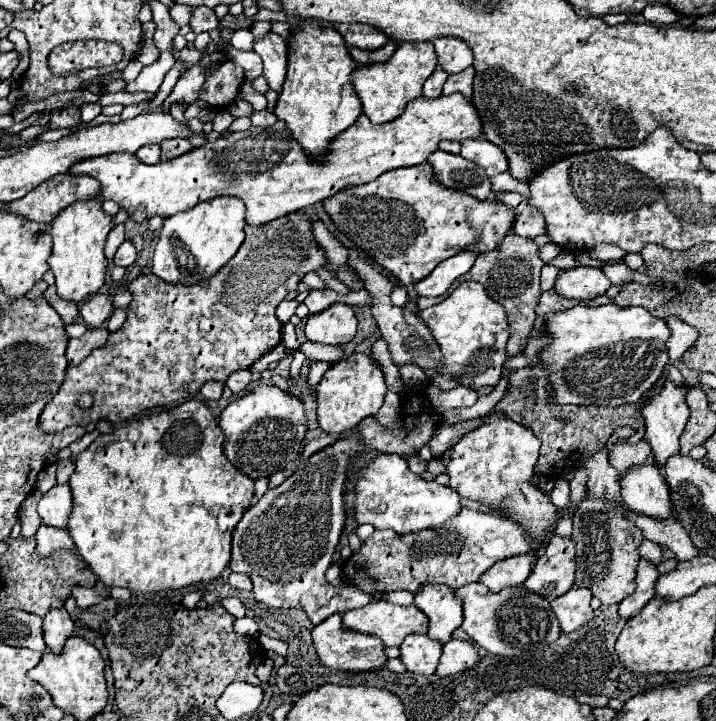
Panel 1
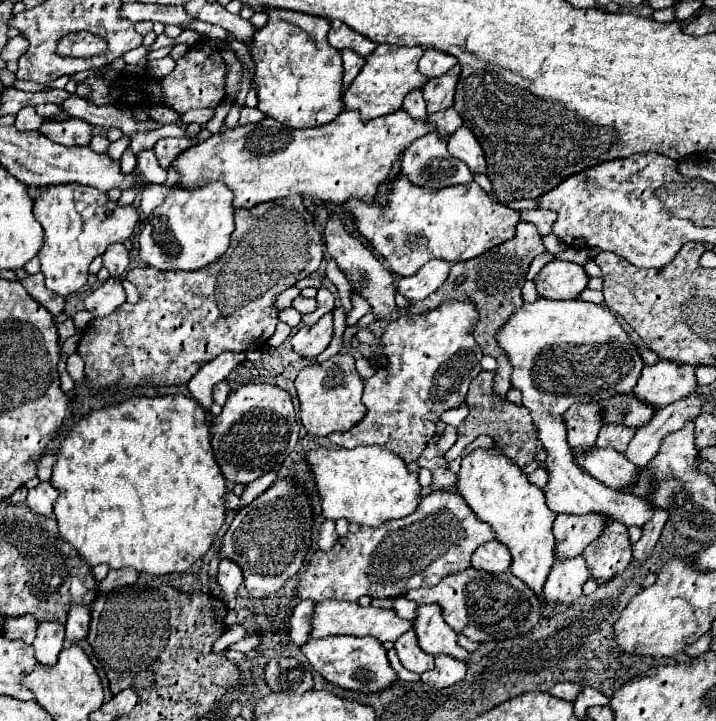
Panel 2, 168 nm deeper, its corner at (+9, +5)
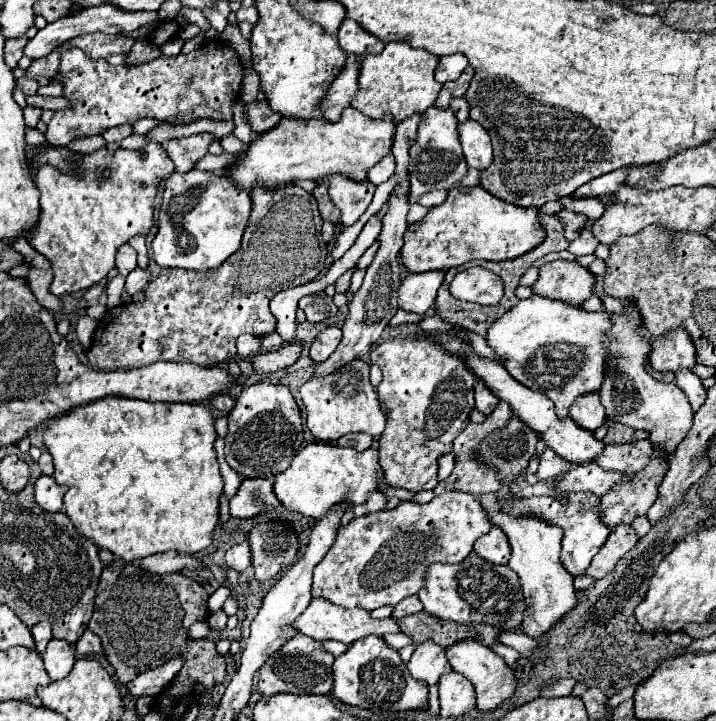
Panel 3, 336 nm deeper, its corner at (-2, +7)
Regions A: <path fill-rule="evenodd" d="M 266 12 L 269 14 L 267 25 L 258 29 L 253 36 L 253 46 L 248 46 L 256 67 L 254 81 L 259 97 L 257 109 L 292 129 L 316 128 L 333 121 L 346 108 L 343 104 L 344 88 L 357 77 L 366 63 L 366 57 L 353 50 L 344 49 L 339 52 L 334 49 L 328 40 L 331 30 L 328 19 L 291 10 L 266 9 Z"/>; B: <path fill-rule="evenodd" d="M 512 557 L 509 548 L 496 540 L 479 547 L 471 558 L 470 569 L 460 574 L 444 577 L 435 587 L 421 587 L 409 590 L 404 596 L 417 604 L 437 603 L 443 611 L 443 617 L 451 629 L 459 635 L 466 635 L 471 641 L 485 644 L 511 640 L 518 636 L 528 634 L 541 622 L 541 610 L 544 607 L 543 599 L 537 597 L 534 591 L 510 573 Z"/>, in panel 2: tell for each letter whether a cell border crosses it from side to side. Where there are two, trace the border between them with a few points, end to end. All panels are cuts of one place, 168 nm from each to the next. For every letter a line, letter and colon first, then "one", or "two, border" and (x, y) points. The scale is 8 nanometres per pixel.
A: two, border (340, 52), (343, 68), (342, 84), (344, 87)
B: two, border (470, 568), (486, 572), (509, 570)

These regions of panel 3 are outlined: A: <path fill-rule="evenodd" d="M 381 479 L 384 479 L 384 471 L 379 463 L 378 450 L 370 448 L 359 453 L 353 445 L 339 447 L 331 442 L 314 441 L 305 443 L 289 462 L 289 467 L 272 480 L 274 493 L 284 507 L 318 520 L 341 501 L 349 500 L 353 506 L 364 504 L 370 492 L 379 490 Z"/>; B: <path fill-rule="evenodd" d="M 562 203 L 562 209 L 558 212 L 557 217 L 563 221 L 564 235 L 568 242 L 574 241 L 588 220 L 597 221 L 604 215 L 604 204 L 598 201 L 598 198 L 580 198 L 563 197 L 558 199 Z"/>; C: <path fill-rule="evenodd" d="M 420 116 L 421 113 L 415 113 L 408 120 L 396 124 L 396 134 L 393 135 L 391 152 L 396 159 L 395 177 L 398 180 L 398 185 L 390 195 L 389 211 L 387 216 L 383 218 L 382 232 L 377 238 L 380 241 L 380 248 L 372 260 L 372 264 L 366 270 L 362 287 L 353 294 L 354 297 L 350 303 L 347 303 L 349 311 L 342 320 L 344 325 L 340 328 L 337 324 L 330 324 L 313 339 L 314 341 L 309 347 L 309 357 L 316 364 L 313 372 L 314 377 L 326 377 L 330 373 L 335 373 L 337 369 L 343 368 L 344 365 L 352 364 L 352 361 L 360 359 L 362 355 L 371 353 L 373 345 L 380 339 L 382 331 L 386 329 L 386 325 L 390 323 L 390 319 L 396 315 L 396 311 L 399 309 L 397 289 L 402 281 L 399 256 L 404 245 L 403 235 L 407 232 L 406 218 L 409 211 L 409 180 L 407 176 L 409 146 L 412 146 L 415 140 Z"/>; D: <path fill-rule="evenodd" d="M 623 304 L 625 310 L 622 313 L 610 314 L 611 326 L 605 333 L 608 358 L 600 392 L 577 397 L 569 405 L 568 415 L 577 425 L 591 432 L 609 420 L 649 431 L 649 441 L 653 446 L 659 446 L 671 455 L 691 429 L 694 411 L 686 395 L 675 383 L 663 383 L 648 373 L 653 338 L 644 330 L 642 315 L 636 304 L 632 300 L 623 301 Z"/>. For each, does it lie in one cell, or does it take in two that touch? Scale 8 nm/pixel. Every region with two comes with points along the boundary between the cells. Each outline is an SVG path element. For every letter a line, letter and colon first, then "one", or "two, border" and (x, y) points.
A: one
B: two, border (562, 208), (582, 212), (589, 219)
C: two, border (341, 328), (341, 340), (331, 355), (326, 360), (316, 364)
D: two, border (599, 392), (598, 395), (604, 407), (606, 420)

